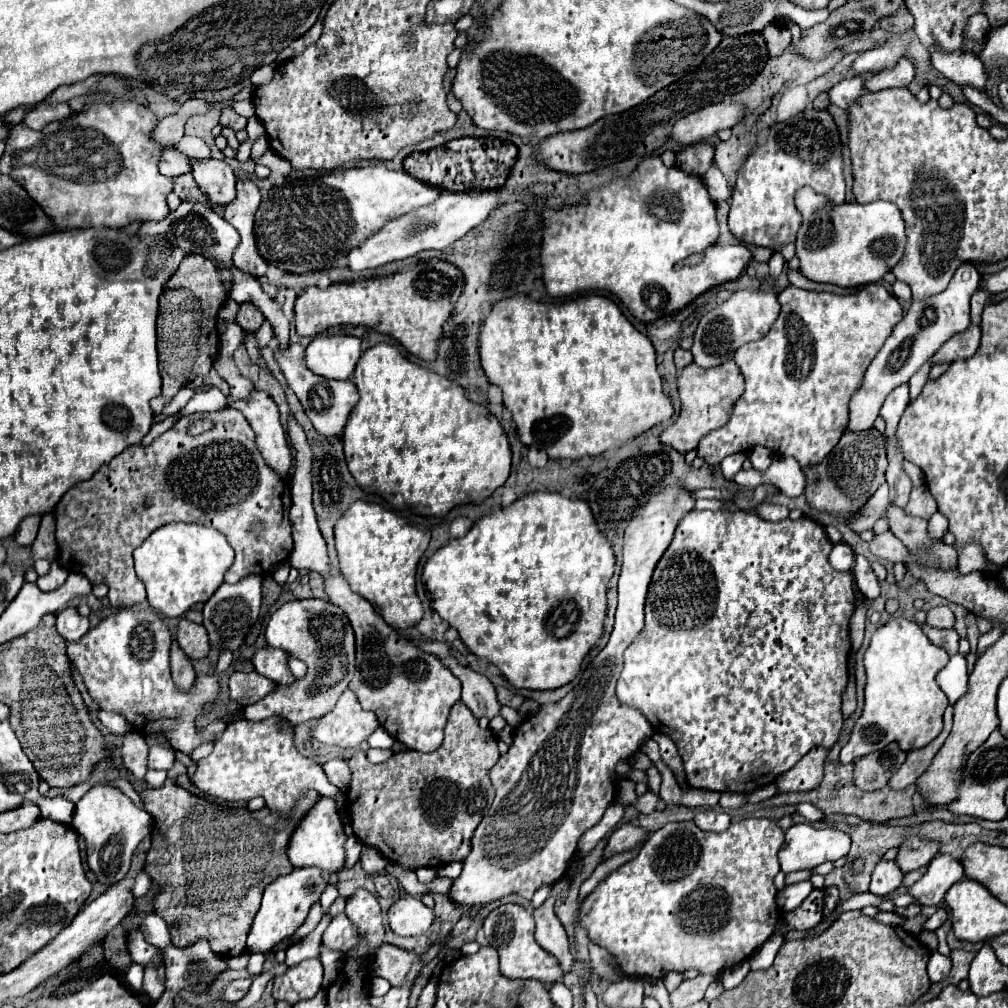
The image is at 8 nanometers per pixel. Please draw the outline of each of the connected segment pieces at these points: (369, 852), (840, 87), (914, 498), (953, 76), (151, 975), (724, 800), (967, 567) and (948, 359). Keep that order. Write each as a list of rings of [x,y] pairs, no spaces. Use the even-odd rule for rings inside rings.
[[[362,848],[360,852],[360,864],[362,870],[368,874],[376,874],[380,870],[384,870],[384,866],[388,864],[388,860],[384,860],[384,856],[380,856],[380,852],[376,848]]]
[[[856,76],[856,78],[844,78],[842,82],[838,82],[832,90],[830,90],[830,102],[840,106],[840,108],[850,108],[850,104],[854,104],[866,90],[864,90],[864,76]]]
[[[918,486],[918,488],[912,488],[910,500],[904,506],[904,512],[908,516],[918,516],[918,518],[928,520],[936,512],[936,502],[934,502],[932,494],[924,486]]]
[[[936,48],[932,52],[932,66],[958,86],[970,86],[980,92],[986,90],[988,76],[984,72],[984,66],[980,64],[980,60],[976,60],[972,52],[956,50],[952,54],[944,54]]]
[[[148,966],[146,970],[144,970],[144,984],[142,984],[142,992],[150,998],[150,1000],[158,1000],[160,996],[162,996],[162,992],[164,992],[164,986],[158,982],[158,978],[156,978],[156,970],[154,970],[154,966]]]
[[[723,792],[719,800],[719,805],[723,808],[736,809],[741,808],[746,804],[744,794],[736,794],[734,792]]]
[[[968,544],[962,554],[958,556],[958,568],[962,574],[974,572],[974,570],[988,570],[988,572],[998,572],[998,568],[992,568],[986,564],[982,550],[976,544]]]
[[[970,324],[964,332],[958,332],[950,340],[946,340],[944,346],[940,346],[934,352],[930,362],[932,364],[952,364],[956,360],[966,360],[966,358],[974,356],[980,346],[980,334],[982,334],[980,326]]]

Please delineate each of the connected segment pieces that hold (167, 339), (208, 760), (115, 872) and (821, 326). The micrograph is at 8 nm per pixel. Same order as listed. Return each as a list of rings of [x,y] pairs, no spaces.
[[[190,254],[184,258],[176,274],[166,282],[166,288],[160,294],[160,310],[156,320],[162,394],[150,402],[154,414],[160,414],[182,386],[190,384],[196,376],[206,376],[210,372],[220,342],[216,320],[226,298],[228,292],[220,280],[218,268],[202,256]]]
[[[270,716],[260,722],[242,718],[228,724],[224,734],[214,742],[214,750],[206,758],[198,760],[192,782],[204,794],[226,802],[248,802],[250,798],[262,796],[272,812],[286,818],[292,816],[306,790],[316,790],[336,802],[344,798],[344,794],[330,784],[322,766],[296,750],[294,728],[284,724],[282,716]]]
[[[100,780],[76,802],[72,828],[86,840],[90,870],[102,884],[114,886],[128,872],[132,854],[140,840],[152,832],[152,816],[146,814],[146,810],[140,810],[118,786],[112,786],[108,780]]]
[[[868,284],[864,290],[850,296],[788,286],[778,294],[778,302],[782,310],[768,334],[736,350],[734,358],[744,374],[746,390],[732,404],[728,422],[722,428],[712,430],[712,434],[706,434],[696,448],[698,458],[704,458],[710,466],[718,466],[730,454],[748,452],[754,446],[766,446],[774,454],[792,456],[802,468],[820,464],[848,426],[848,400],[852,398],[852,392],[860,388],[868,364],[892,334],[892,328],[902,320],[900,302],[880,284]]]

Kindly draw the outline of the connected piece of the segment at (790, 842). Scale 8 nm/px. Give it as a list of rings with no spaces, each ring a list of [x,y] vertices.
[[[794,824],[786,830],[786,842],[778,852],[782,872],[812,870],[822,862],[834,862],[850,850],[850,836],[834,828]]]

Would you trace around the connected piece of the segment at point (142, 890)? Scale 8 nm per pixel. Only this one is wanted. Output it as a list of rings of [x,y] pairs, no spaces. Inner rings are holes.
[[[142,870],[138,876],[136,876],[136,880],[134,880],[134,886],[132,886],[132,894],[136,896],[136,898],[142,898],[148,890],[150,890],[150,886],[152,886],[152,878]]]

